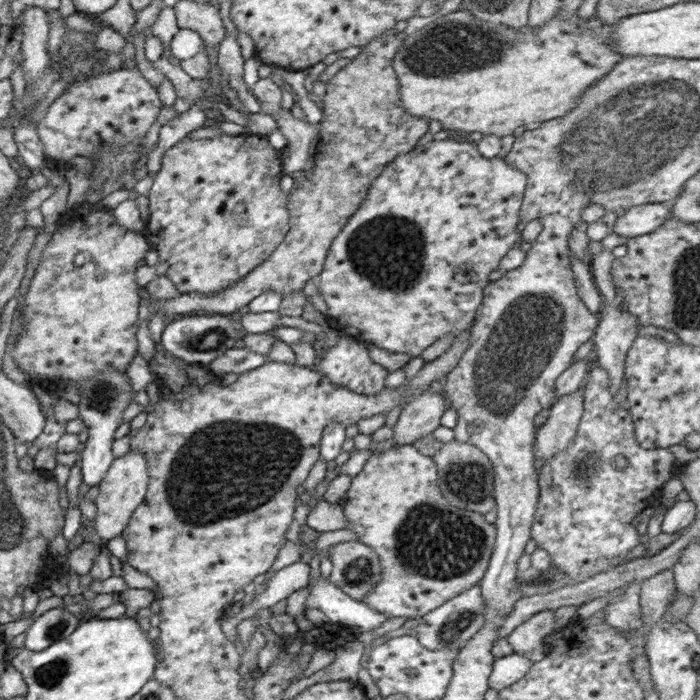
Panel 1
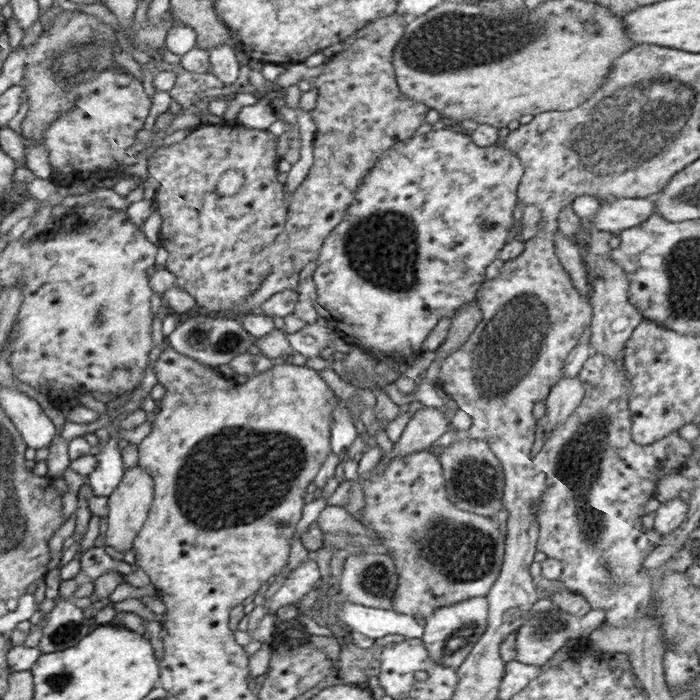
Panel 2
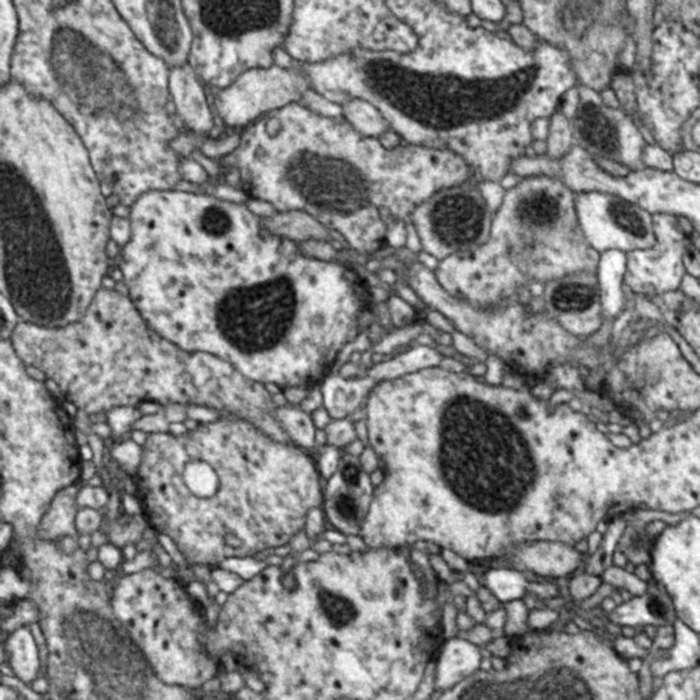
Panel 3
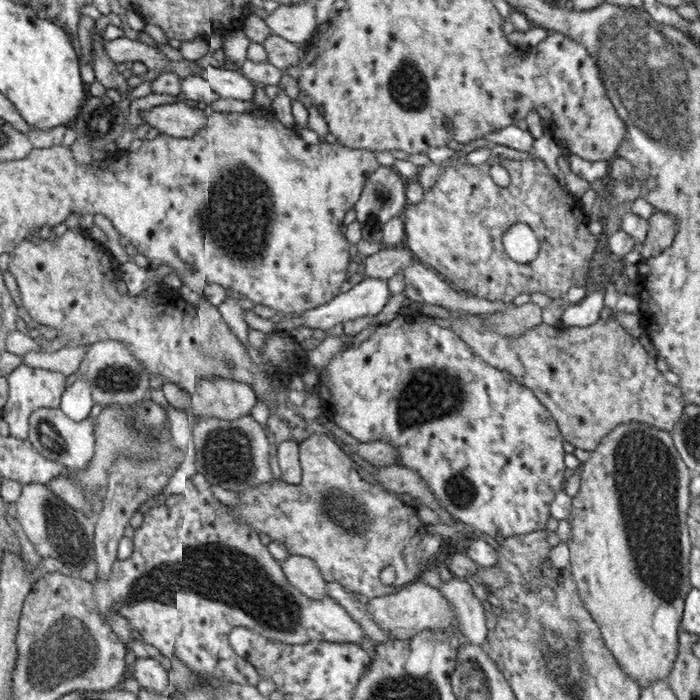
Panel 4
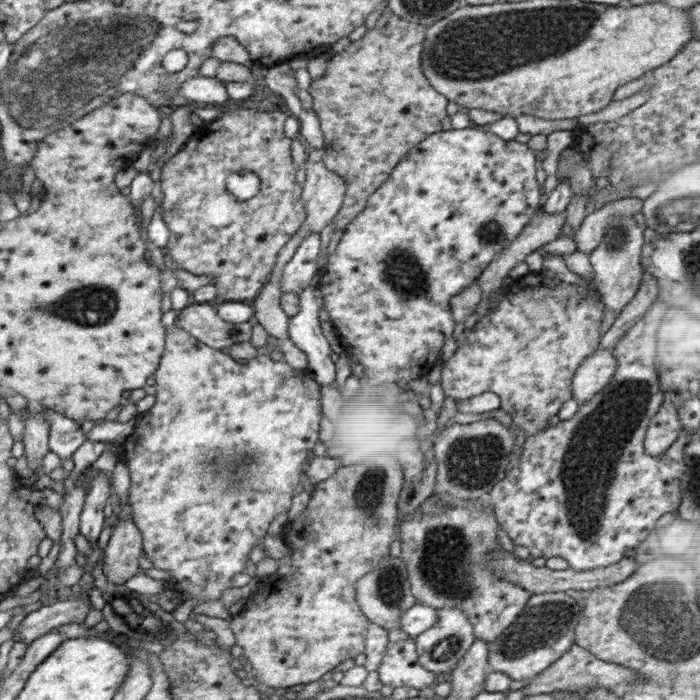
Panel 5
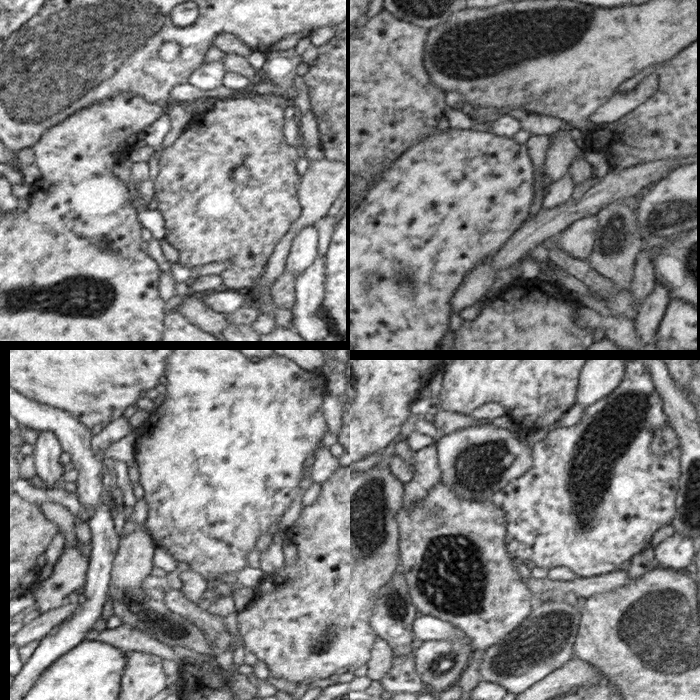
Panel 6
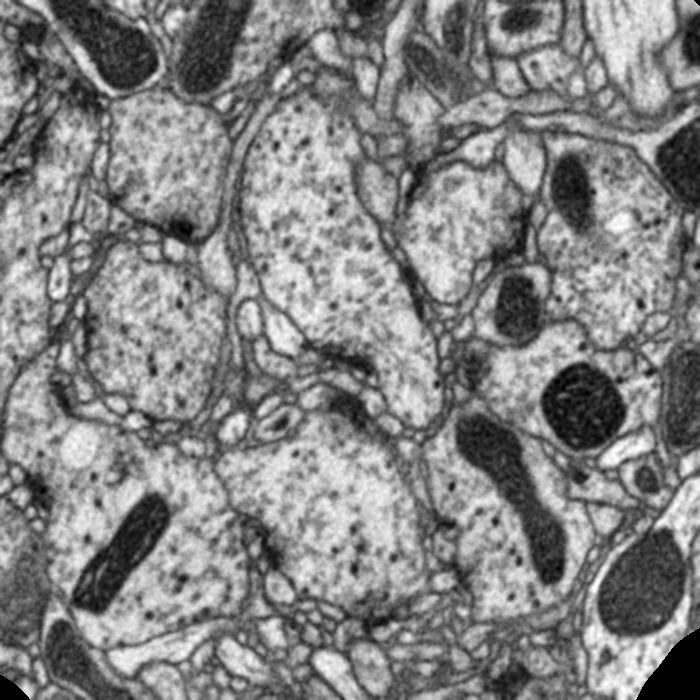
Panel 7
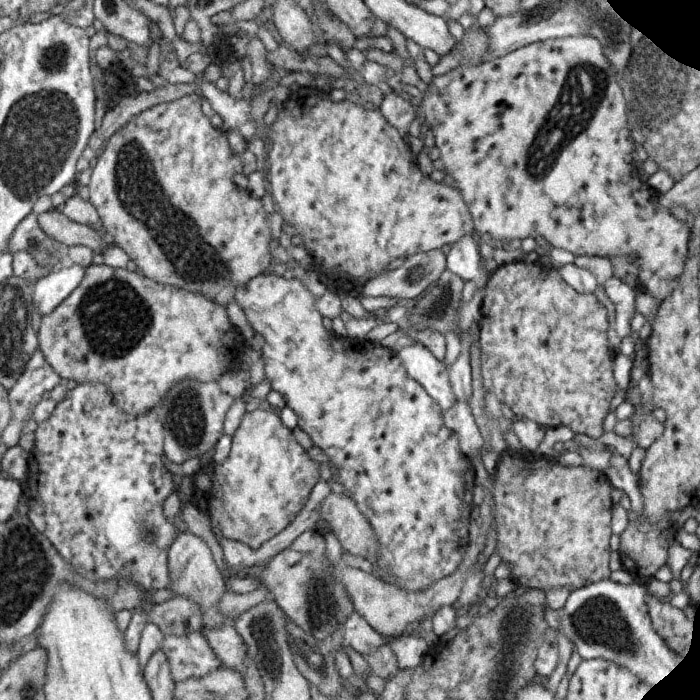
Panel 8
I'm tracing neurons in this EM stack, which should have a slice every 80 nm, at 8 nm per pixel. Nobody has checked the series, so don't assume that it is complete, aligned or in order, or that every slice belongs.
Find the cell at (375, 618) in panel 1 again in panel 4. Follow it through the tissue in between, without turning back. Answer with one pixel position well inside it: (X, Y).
(76, 403)

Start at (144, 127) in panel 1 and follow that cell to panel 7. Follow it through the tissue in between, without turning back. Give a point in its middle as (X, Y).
(142, 540)

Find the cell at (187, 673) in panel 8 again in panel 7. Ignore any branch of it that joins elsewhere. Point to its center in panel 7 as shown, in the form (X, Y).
(548, 68)

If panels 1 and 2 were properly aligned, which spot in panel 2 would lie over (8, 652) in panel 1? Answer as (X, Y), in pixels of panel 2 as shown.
(16, 658)

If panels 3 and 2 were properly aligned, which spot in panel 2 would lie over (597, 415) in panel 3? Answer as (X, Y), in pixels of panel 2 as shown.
(264, 594)

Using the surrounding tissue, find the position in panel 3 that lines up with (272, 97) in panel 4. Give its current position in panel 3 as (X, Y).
(470, 578)

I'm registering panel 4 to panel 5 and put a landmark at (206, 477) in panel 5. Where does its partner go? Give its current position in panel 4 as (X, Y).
(232, 191)

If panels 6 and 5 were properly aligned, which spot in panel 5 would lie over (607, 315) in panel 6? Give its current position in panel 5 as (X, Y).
(611, 315)

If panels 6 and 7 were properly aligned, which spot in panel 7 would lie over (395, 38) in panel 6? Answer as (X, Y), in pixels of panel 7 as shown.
(144, 111)

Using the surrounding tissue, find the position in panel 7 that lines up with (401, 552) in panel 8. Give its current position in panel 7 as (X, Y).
(317, 144)

